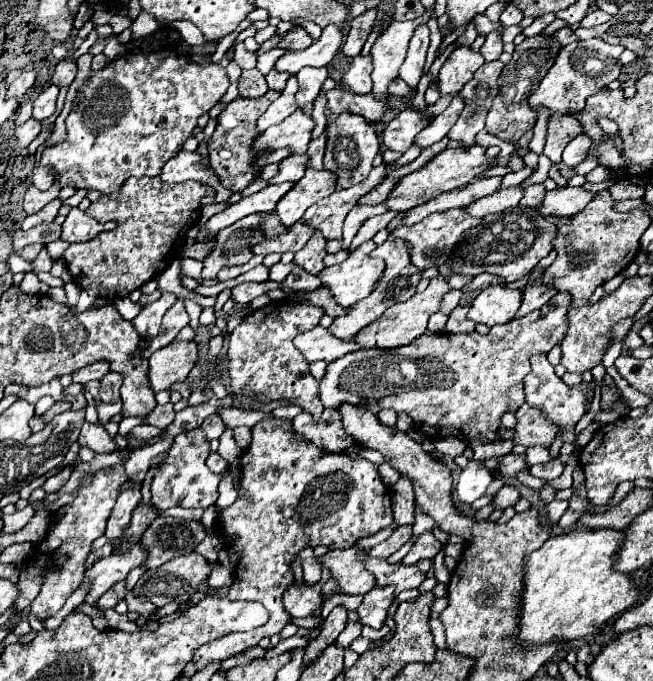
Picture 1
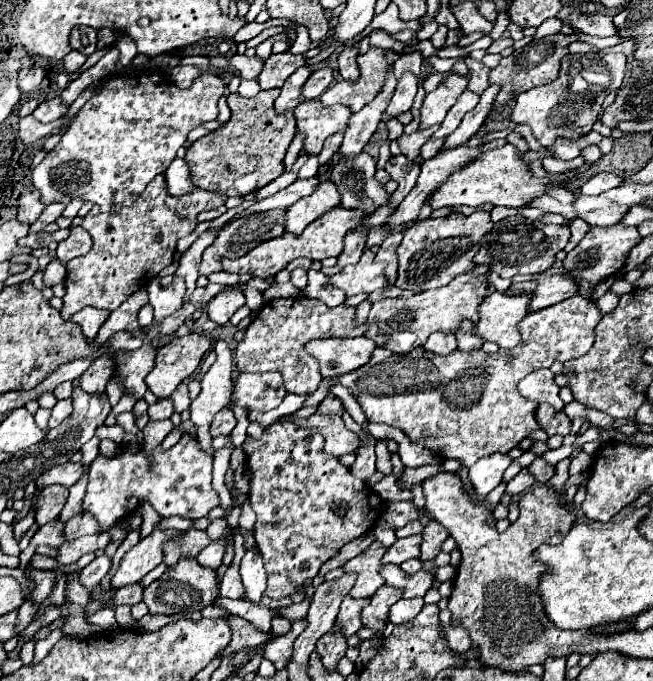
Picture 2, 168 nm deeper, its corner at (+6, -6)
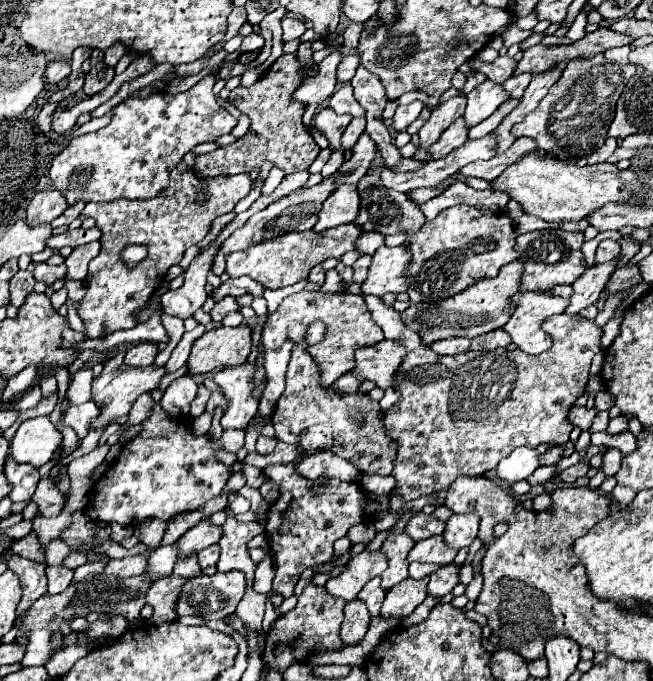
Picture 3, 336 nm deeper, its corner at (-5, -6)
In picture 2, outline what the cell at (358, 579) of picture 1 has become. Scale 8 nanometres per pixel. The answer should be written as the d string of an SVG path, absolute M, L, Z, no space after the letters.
M373 542L371 546L367 546L359 556L351 558L343 570L357 574L355 586L351 588L351 596L355 598L371 598L385 582L379 576L379 568L381 568L381 556L385 554L385 546L379 542Z

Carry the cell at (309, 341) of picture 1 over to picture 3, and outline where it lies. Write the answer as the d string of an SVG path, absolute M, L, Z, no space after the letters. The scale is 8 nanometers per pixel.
M382 340L372 348L362 348L356 352L356 368L352 372L364 380L376 382L380 388L390 388L394 386L394 376L404 358L406 350L402 344L394 340Z

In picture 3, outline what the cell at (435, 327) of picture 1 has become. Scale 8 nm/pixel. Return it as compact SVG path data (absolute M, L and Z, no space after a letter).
M446 338L446 340L432 342L430 348L436 354L458 354L458 352L466 352L470 348L470 340L468 338Z

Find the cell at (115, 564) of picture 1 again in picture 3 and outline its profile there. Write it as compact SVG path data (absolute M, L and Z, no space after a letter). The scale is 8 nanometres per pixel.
M208 520L198 522L194 528L190 528L180 540L180 558L190 556L194 550L200 552L202 548L208 548L212 544L218 544L218 540L222 538L222 526L214 526Z

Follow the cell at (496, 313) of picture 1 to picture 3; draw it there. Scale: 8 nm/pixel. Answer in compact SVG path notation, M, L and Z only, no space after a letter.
M520 292L520 296L512 300L516 300L516 312L504 330L512 336L514 344L526 354L542 354L550 350L552 338L542 332L542 322L554 314L564 314L570 300L548 292Z

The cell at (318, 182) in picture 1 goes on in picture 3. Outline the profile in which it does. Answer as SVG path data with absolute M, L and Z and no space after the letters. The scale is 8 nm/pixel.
M342 184L322 204L314 232L322 232L322 230L328 230L328 228L334 228L340 224L350 224L356 220L358 212L360 212L360 194L358 194L356 186Z

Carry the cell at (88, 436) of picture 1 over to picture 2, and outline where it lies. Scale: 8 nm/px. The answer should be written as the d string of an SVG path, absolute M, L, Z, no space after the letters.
M183 434L179 444L171 450L157 446L153 450L153 468L149 468L149 460L143 450L121 450L111 458L99 454L89 468L83 510L99 522L99 532L109 530L121 518L127 518L141 500L149 500L161 518L181 516L193 520L207 516L211 508L219 506L219 496L211 486L211 464L213 458L201 450L199 440L191 434Z

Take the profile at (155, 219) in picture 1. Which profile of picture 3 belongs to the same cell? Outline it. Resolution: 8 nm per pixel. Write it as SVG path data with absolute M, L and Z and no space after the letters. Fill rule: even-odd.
M180 162L172 170L174 178L168 188L152 200L112 200L112 202L88 202L82 210L84 216L92 216L102 230L102 250L90 262L86 284L86 296L78 306L88 338L102 338L116 330L128 330L138 324L136 312L146 308L150 296L160 288L170 266L180 264L186 248L198 244L206 234L214 218L232 212L236 202L248 196L252 180L248 174L224 176L206 180ZM128 244L148 246L148 258L136 268L128 268L120 260L120 252Z

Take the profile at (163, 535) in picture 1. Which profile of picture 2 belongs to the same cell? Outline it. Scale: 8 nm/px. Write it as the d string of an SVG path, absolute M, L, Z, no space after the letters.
M189 528L183 530L179 536L169 538L163 544L163 564L173 566L181 558L197 558L197 554L209 544L209 536L205 530Z

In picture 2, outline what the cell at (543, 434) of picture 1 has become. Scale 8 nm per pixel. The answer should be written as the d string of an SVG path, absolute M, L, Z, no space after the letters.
M541 404L541 406L537 408L535 416L537 416L537 422L539 422L541 430L543 430L547 436L553 436L553 434L567 436L567 434L569 434L571 420L567 418L565 412L555 412L553 408L549 408L549 404Z

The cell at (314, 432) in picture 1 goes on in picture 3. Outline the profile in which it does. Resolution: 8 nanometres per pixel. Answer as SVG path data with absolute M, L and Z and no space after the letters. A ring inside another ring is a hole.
M312 322L304 334L304 342L296 344L286 372L286 390L278 400L278 406L272 414L272 424L276 426L276 438L286 444L298 444L300 434L314 422L328 422L334 428L334 446L332 452L352 462L362 474L380 474L388 476L394 468L394 458L398 452L398 442L394 442L382 422L380 404L370 400L366 392L340 394L328 390L320 384L320 366L308 354L308 346L314 346L324 340L326 324ZM392 444L392 446L390 446Z

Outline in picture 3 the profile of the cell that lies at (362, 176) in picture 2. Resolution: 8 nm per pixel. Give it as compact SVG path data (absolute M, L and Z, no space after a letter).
M366 174L360 182L360 214L356 218L356 224L366 232L366 230L378 230L384 234L398 234L398 232L406 232L412 234L416 230L420 230L420 226L426 222L422 210L418 208L418 204L414 204L408 194L396 192L396 190L386 190L380 182L378 174Z

